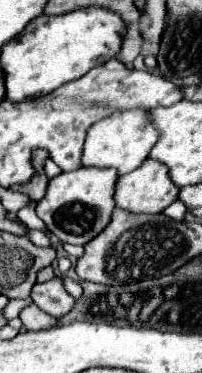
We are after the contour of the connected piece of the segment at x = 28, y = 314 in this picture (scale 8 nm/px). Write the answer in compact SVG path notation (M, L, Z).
M21 311L19 313L19 319L23 321L23 325L25 325L27 331L41 331L41 329L53 327L53 325L39 325L41 319L43 319L43 313L41 311Z

